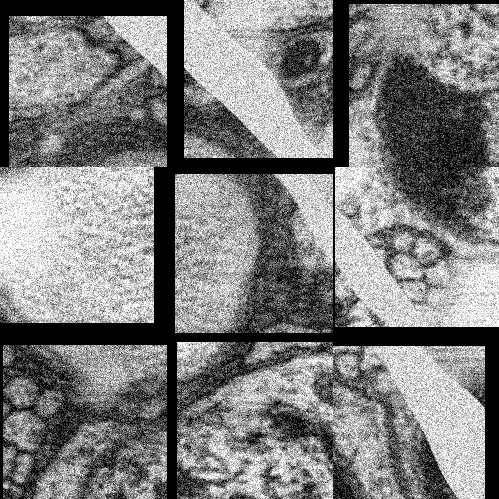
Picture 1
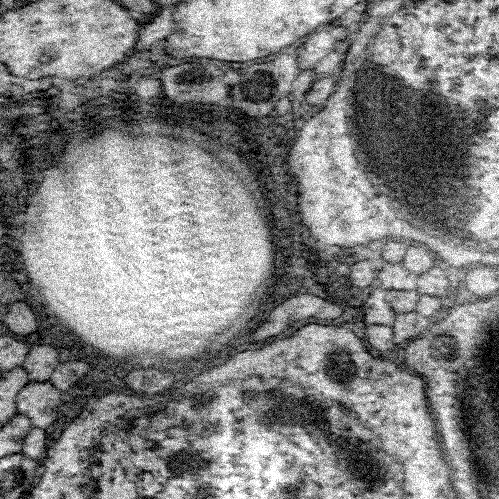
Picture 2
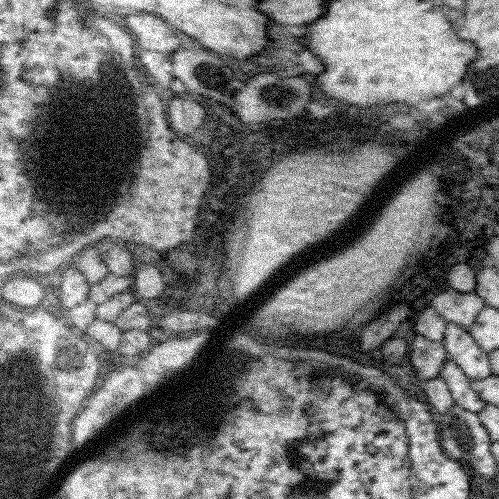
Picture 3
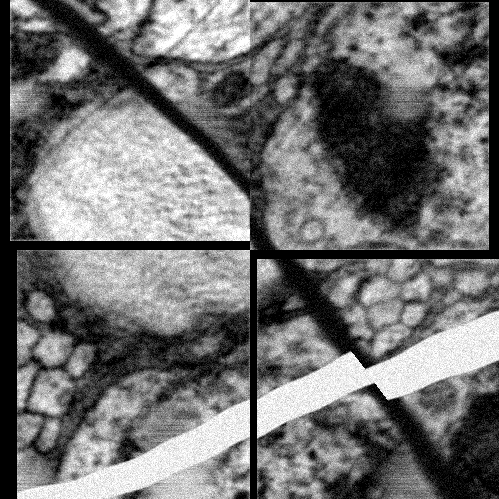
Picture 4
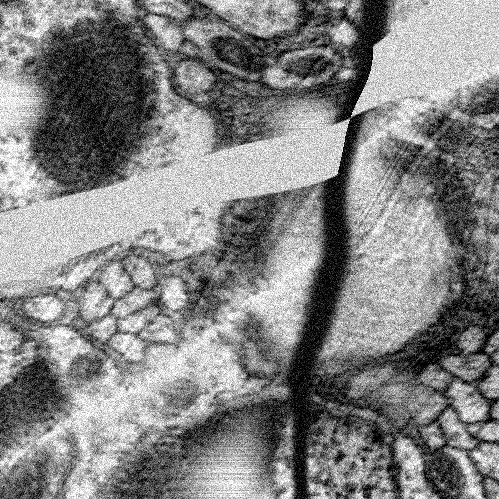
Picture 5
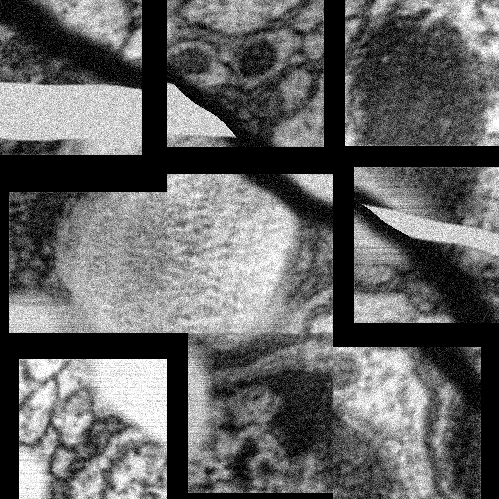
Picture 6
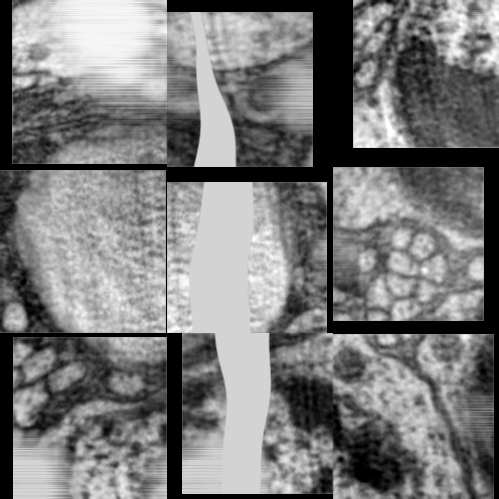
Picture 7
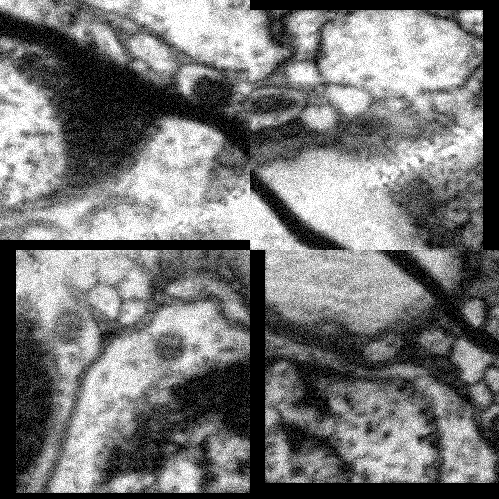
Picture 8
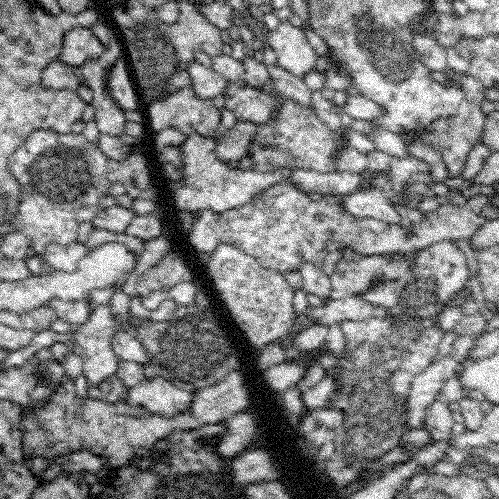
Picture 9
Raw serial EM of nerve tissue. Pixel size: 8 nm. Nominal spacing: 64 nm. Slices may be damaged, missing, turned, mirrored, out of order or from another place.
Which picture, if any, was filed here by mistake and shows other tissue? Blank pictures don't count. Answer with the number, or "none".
9

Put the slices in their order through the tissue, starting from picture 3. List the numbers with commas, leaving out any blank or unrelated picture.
3, 5, 6, 8, 7, 2, 1, 4

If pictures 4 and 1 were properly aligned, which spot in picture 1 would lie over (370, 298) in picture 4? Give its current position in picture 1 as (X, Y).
(400, 275)

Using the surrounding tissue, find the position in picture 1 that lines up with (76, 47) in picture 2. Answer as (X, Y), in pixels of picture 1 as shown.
(64, 78)

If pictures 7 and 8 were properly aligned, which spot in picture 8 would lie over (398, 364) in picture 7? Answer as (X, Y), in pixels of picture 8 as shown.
(120, 347)

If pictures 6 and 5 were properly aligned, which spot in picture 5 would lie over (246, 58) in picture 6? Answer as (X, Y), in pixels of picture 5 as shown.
(256, 60)

